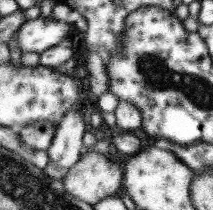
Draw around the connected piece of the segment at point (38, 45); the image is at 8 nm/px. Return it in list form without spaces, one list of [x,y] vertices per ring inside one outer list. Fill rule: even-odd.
[[[53,16],[44,19],[28,19],[16,31],[18,48],[21,52],[40,54],[67,38],[71,23],[60,22]]]

